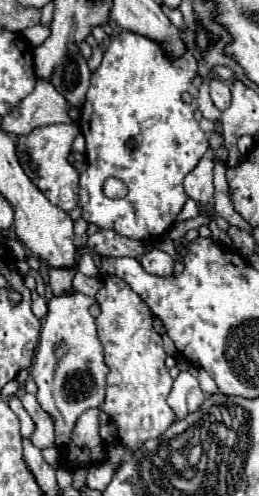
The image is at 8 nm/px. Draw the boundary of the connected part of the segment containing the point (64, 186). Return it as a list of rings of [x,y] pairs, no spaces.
[[[50,124],[50,126],[34,128],[30,134],[16,136],[16,154],[22,170],[44,192],[44,196],[52,204],[60,206],[66,212],[70,212],[78,204],[78,172],[68,162],[72,140],[78,132],[80,132],[78,126]]]

